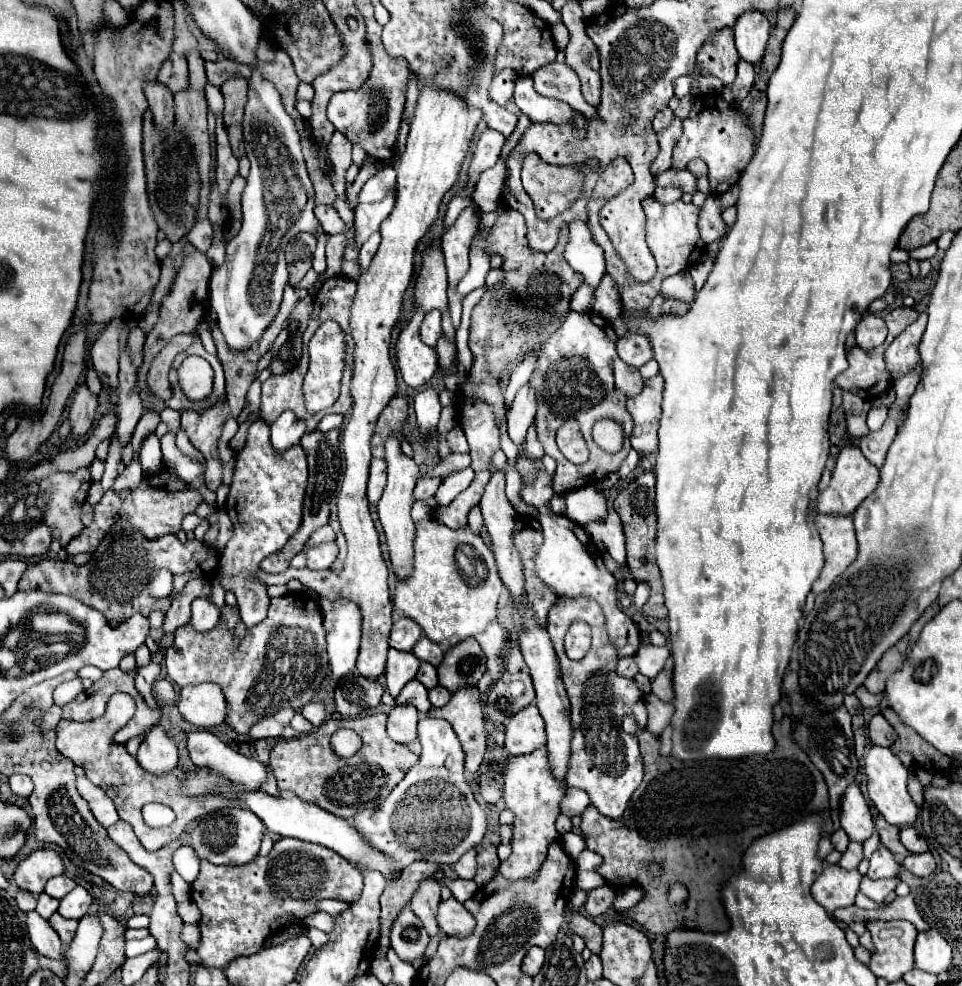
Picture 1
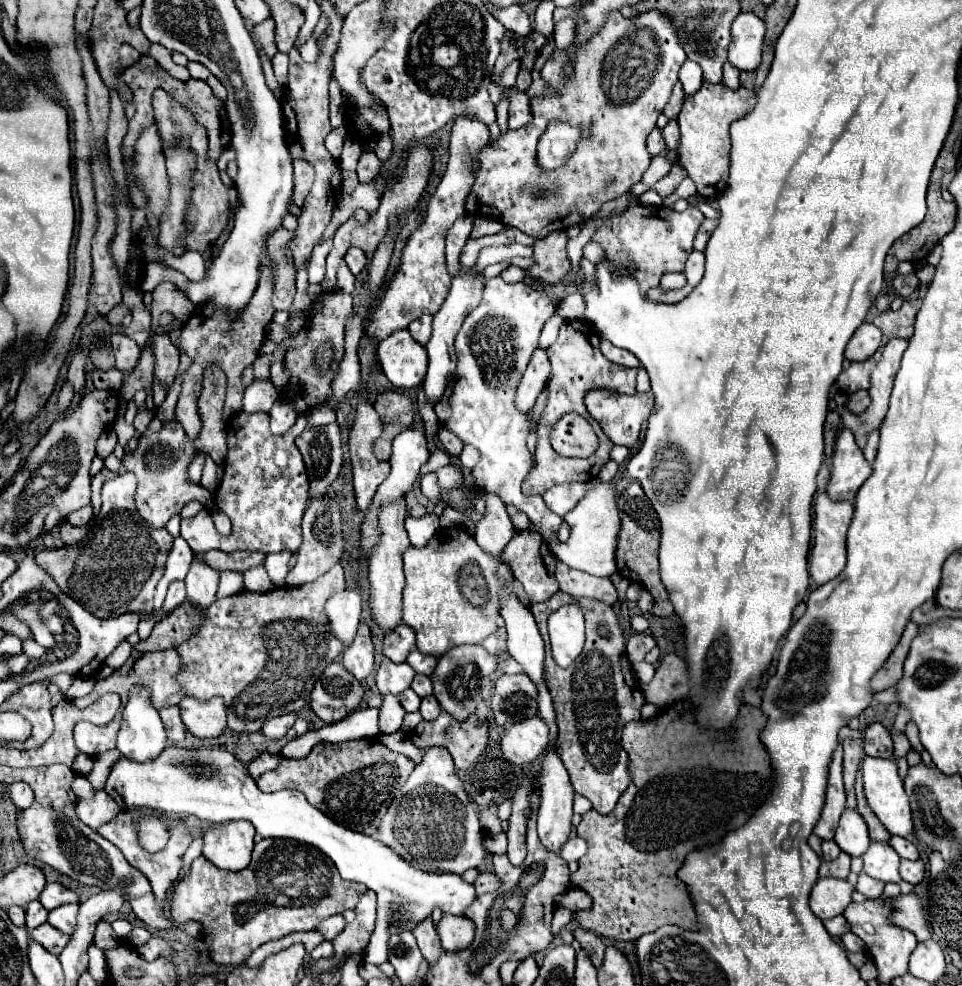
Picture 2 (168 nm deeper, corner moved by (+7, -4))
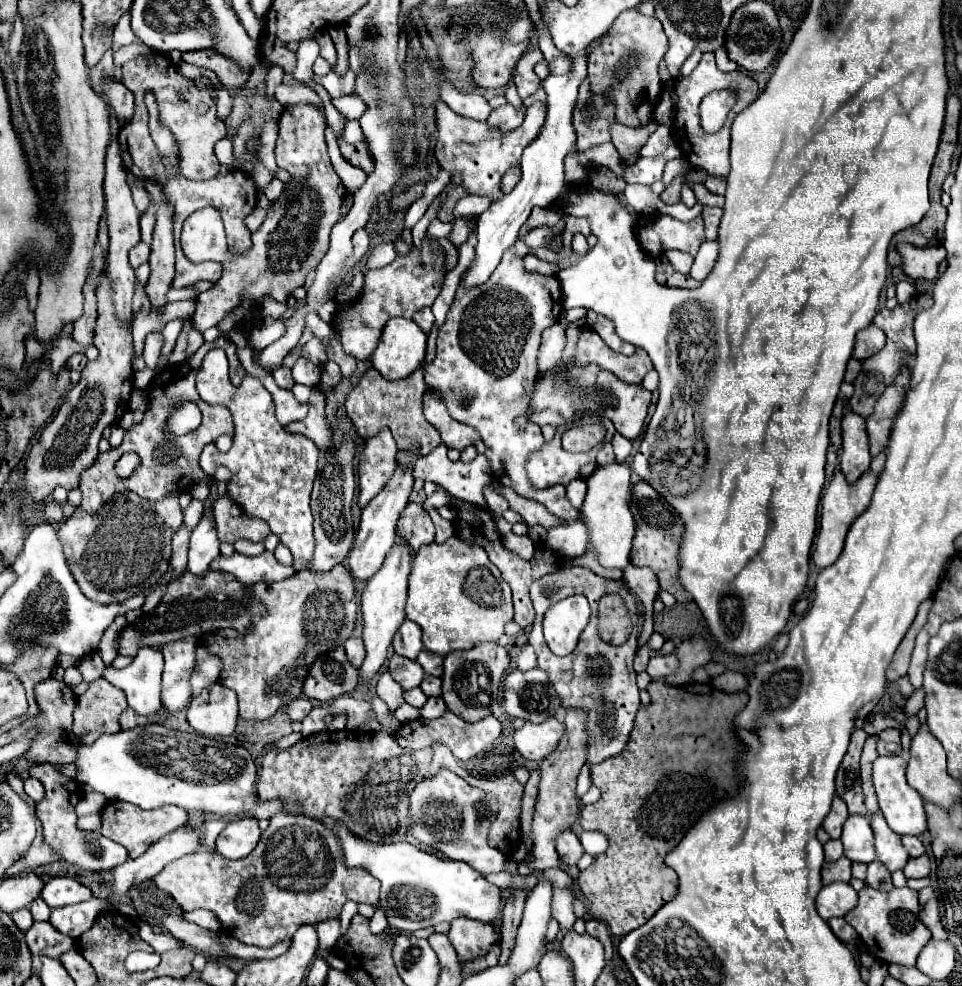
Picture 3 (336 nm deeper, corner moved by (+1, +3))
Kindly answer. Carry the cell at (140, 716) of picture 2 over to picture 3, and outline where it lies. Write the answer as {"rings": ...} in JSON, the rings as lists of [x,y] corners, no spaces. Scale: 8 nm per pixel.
{"rings":[[[143,646],[127,668],[115,670],[109,666],[105,668],[103,678],[125,692],[129,706],[139,716],[153,716],[161,708],[161,672],[161,650]]]}

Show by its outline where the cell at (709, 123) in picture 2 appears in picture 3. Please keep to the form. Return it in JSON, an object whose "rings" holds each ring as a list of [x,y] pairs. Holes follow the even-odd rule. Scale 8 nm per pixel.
{"rings":[[[705,52],[703,58],[699,60],[697,68],[689,74],[689,76],[677,76],[675,78],[675,94],[677,94],[677,104],[675,104],[675,116],[673,116],[673,134],[675,134],[675,140],[677,140],[677,146],[681,150],[681,156],[695,168],[701,168],[705,170],[709,176],[727,176],[729,174],[729,132],[731,132],[731,122],[733,118],[743,112],[757,96],[759,96],[759,90],[757,90],[757,82],[747,76],[745,72],[721,72],[717,66],[715,66],[715,58],[713,58],[713,52]],[[723,88],[731,88],[731,90],[737,90],[739,92],[739,98],[725,122],[725,126],[715,132],[715,134],[707,134],[703,128],[701,128],[701,120],[699,120],[699,102],[705,94],[713,92],[713,90],[723,90]]]}

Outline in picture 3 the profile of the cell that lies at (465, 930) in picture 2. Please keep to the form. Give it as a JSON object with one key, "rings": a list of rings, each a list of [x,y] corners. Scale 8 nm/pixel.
{"rings":[[[457,918],[451,922],[449,940],[457,950],[459,958],[463,962],[471,962],[485,956],[491,946],[501,940],[501,934],[493,926],[485,926],[469,918]]]}

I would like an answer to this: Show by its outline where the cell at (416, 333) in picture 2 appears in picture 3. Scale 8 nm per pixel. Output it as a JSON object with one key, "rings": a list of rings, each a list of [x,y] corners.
{"rings":[[[423,308],[423,310],[415,312],[415,314],[413,314],[413,320],[421,326],[421,330],[423,330],[425,334],[431,330],[431,326],[433,326],[433,322],[435,322],[431,308]]]}

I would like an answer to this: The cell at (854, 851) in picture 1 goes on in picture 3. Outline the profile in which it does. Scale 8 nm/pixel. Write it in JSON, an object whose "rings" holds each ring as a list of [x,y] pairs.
{"rings":[[[843,856],[837,862],[823,864],[821,880],[823,880],[825,886],[833,884],[833,882],[849,882],[851,880],[851,862]]]}

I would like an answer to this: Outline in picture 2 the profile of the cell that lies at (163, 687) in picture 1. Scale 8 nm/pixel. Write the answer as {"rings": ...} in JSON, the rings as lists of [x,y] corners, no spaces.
{"rings":[[[337,563],[329,573],[303,587],[279,587],[261,595],[243,591],[233,597],[217,599],[207,611],[203,611],[203,621],[197,633],[175,647],[181,657],[181,669],[175,673],[175,681],[183,687],[185,695],[197,699],[211,699],[215,695],[221,697],[227,707],[227,727],[237,733],[257,733],[267,719],[297,713],[309,703],[311,689],[329,665],[329,657],[335,661],[343,651],[339,641],[331,637],[323,617],[323,603],[327,597],[343,589],[345,575],[341,563]]]}

